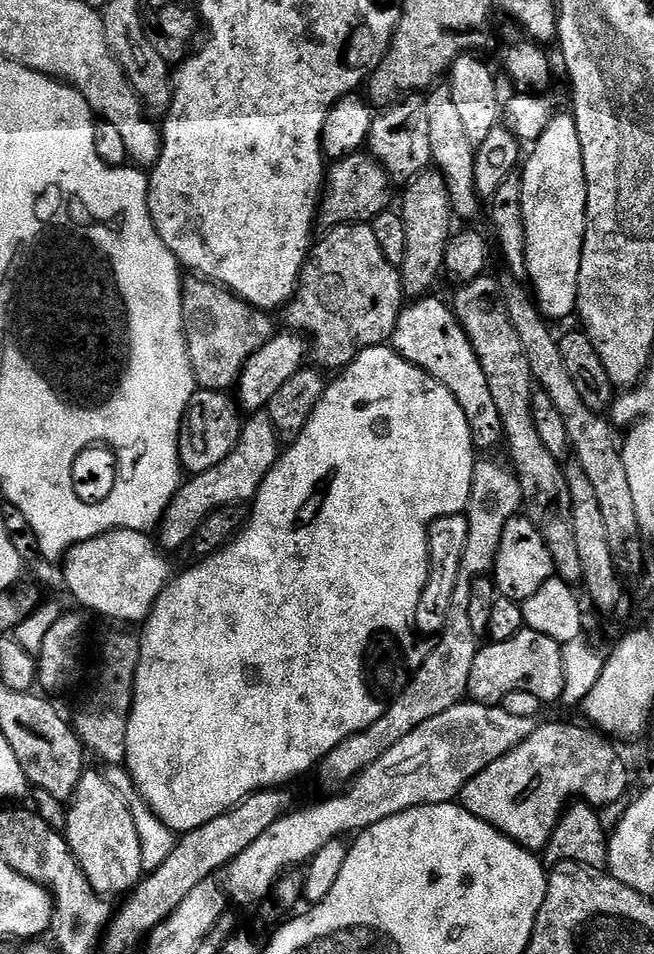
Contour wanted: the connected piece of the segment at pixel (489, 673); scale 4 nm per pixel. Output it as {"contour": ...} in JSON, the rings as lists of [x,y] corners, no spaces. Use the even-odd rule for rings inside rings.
{"contour":[[[525,626],[514,638],[506,638],[506,642],[497,640],[485,643],[477,651],[474,666],[470,666],[470,682],[468,696],[477,704],[500,704],[506,694],[514,694],[514,690],[526,690],[526,694],[534,694],[545,705],[563,701],[566,686],[566,670],[562,666],[564,649],[554,638],[546,638],[546,634],[538,634],[534,629]]]}

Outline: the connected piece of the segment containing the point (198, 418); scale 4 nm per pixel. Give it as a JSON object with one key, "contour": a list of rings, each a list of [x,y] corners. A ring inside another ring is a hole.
{"contour":[[[200,388],[190,398],[184,420],[180,424],[178,450],[181,469],[185,473],[195,474],[210,470],[210,466],[218,466],[222,458],[236,449],[241,427],[241,409],[228,392],[211,392],[208,388]]]}

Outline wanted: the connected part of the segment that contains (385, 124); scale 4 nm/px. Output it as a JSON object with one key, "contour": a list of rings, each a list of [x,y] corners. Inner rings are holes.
{"contour":[[[408,94],[385,107],[381,114],[373,115],[367,151],[386,170],[393,185],[403,186],[420,172],[429,171],[432,164],[430,154],[430,129],[426,123],[424,96]]]}

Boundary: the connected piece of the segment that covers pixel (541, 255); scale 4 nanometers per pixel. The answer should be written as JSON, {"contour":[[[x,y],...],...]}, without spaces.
{"contour":[[[553,115],[552,121],[542,130],[531,148],[532,153],[529,156],[527,153],[520,176],[520,209],[524,223],[524,270],[526,280],[532,283],[530,292],[537,308],[545,320],[555,322],[555,320],[564,320],[576,312],[578,274],[582,262],[586,226],[586,174],[582,166],[582,146],[578,142],[575,116]]]}

